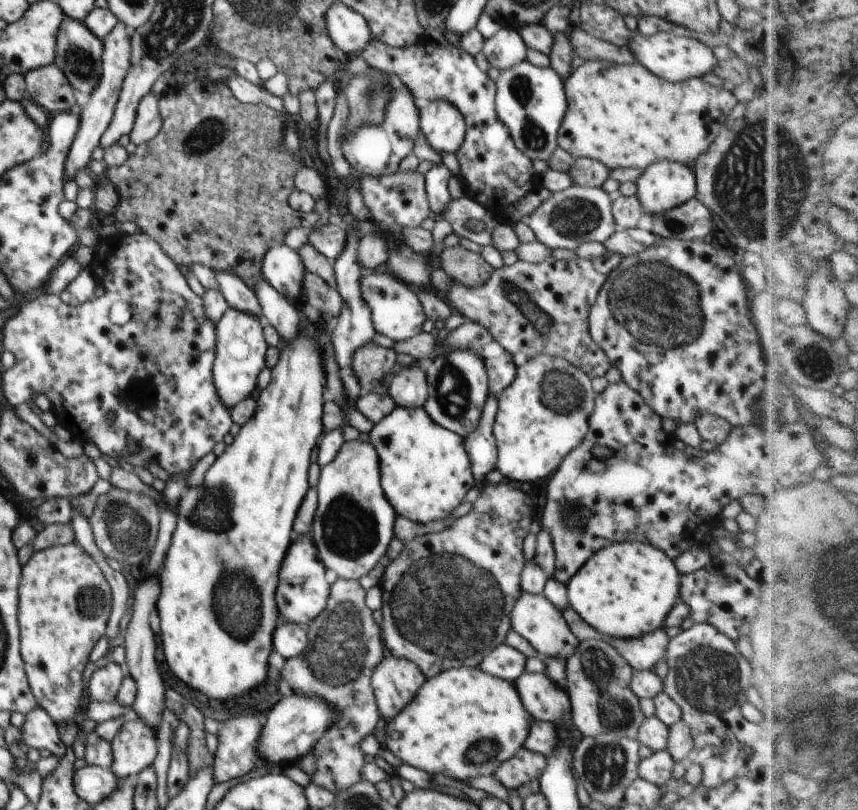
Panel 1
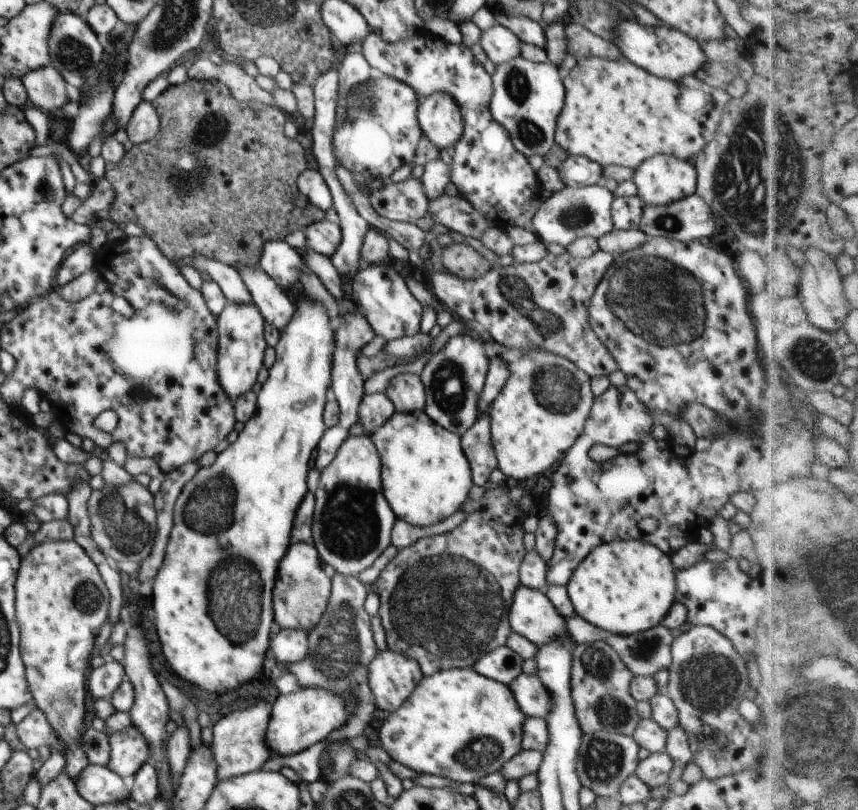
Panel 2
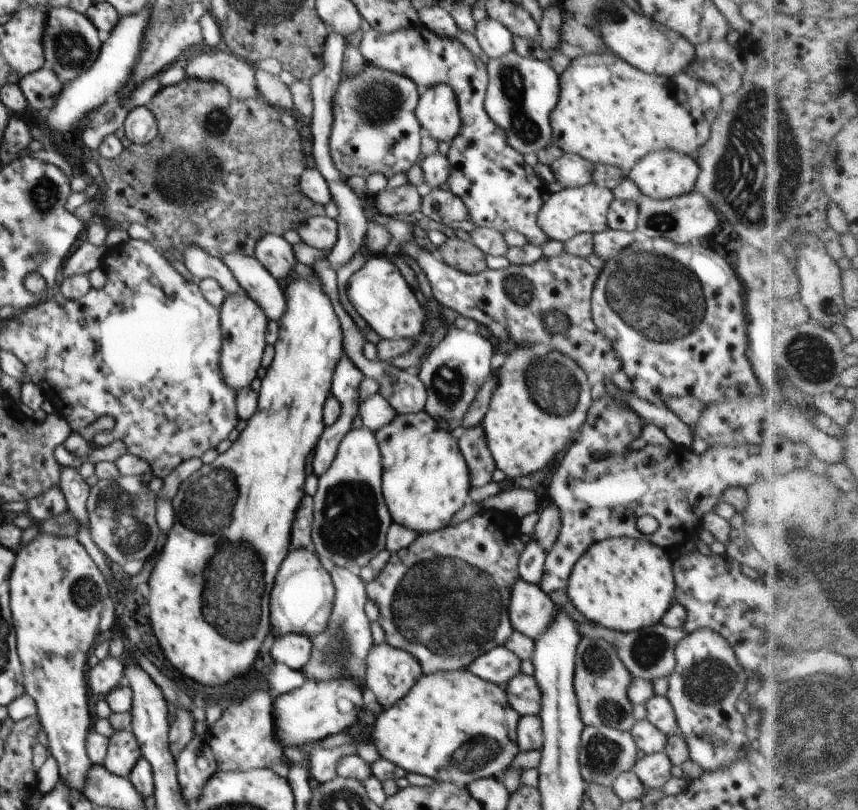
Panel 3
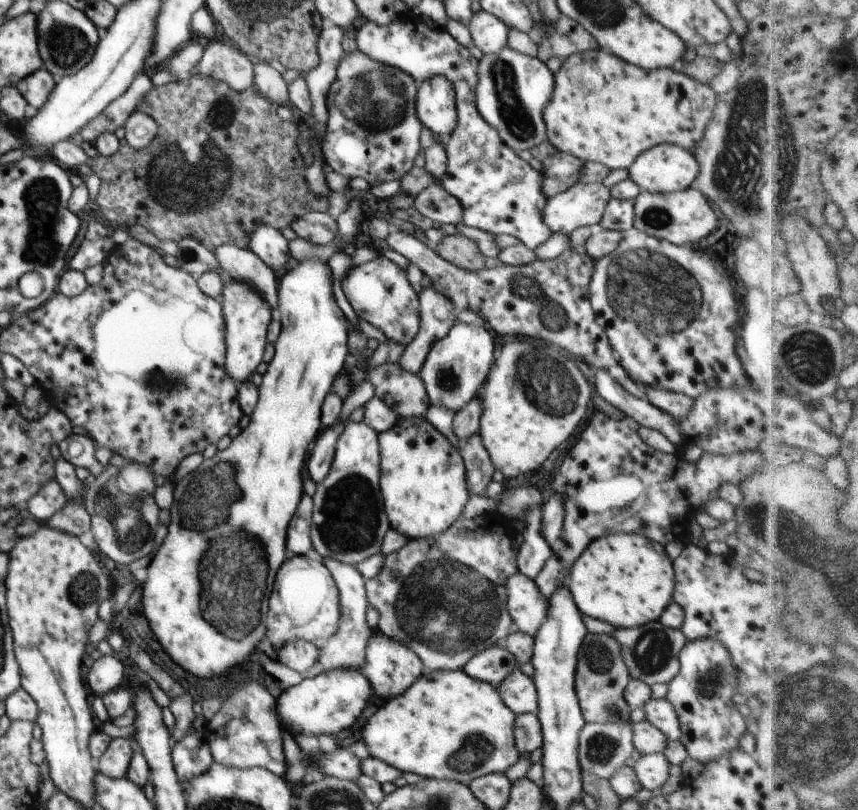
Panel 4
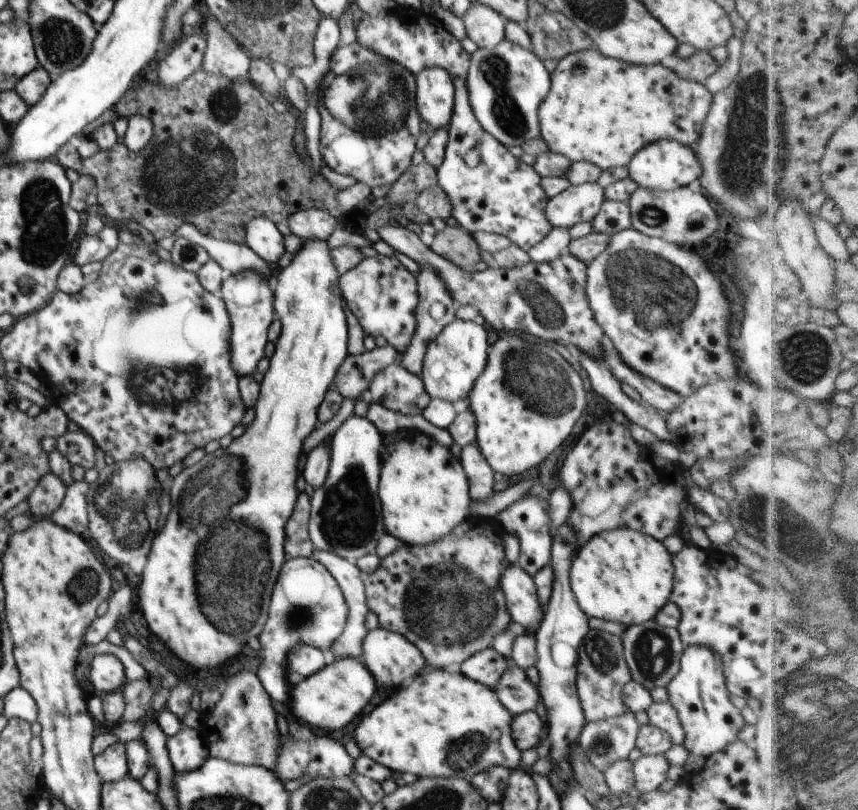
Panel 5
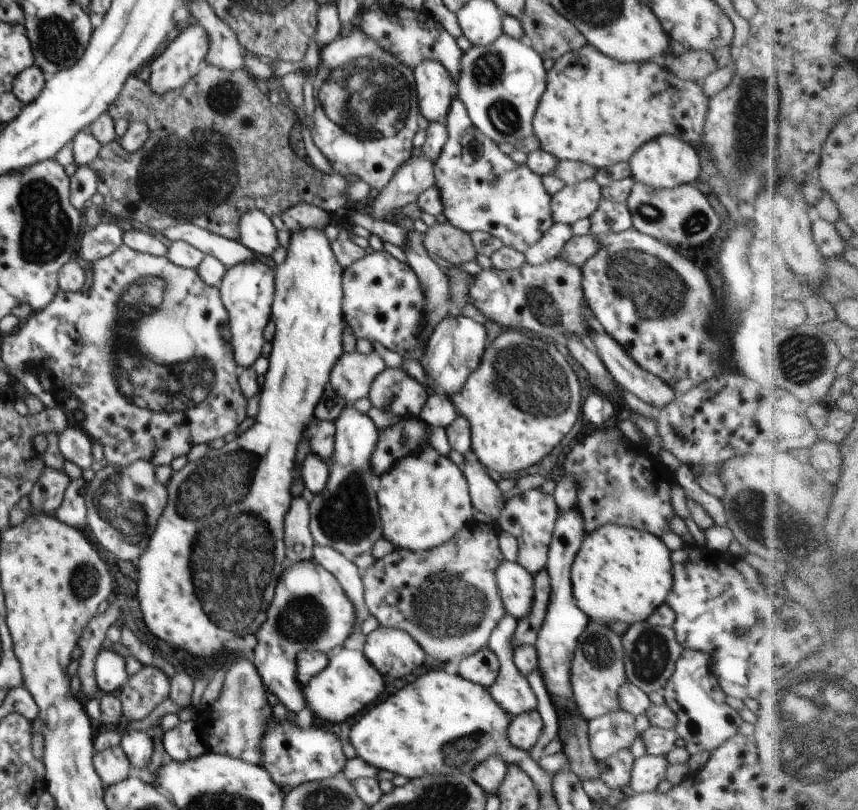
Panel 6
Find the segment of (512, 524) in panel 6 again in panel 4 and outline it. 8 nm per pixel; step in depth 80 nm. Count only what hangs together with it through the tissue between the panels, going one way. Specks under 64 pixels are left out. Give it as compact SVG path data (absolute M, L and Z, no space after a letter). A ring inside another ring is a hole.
M540 507L530 509L522 521L526 522L526 528L522 532L524 543L518 546L517 569L530 580L540 574L550 558L553 550L542 536L542 511Z

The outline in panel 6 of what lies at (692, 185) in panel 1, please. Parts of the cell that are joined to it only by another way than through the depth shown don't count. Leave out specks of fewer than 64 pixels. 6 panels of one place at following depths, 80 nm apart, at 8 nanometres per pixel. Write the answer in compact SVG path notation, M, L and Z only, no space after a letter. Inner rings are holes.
M662 135L644 143L630 157L629 166L635 182L657 189L673 189L698 181L701 173L698 148L672 135Z

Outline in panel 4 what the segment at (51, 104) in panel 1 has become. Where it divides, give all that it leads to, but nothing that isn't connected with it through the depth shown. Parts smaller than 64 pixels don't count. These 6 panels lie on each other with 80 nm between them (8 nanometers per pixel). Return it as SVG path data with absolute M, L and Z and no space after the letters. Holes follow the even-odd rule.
M42 68L25 76L16 86L26 99L31 111L41 109L55 87L55 80L48 70Z

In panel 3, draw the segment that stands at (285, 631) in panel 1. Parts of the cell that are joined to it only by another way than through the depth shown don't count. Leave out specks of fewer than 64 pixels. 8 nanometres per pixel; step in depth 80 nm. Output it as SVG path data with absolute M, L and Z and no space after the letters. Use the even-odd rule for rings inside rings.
M292 633L275 637L269 653L276 662L300 671L310 660L312 647L312 640L306 635Z

